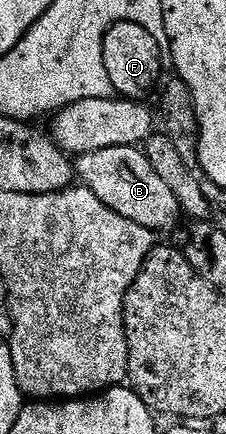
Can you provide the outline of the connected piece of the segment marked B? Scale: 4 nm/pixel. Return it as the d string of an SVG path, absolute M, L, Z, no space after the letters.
M110 146L106 150L90 150L75 157L74 176L83 187L90 189L98 202L110 206L114 214L122 214L122 218L130 218L130 222L148 228L154 234L160 234L163 228L172 228L182 220L178 198L174 198L170 186L166 186L166 181L158 174L158 170L154 170L150 158L146 158L146 154L139 147Z

